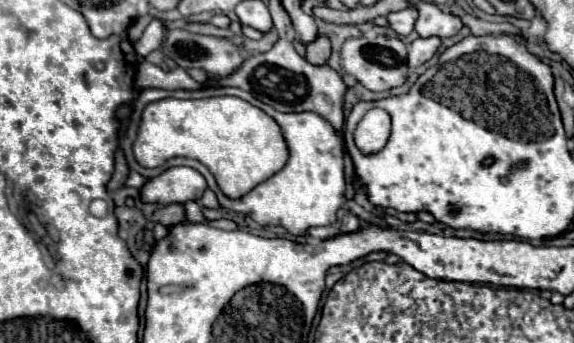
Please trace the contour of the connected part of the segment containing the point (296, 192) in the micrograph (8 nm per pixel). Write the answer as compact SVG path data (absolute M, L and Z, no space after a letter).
M208 86L208 88L194 90L194 92L190 92L190 90L144 88L142 92L138 92L136 95L134 106L136 106L136 109L143 111L152 100L162 100L162 98L208 98L208 96L230 96L230 94L242 98L242 100L246 100L246 102L250 102L250 104L262 108L262 110L266 110L266 112L276 120L276 124L280 126L282 136L284 136L284 140L286 140L286 144L288 144L288 152L290 152L288 164L286 164L280 172L276 172L272 178L268 178L266 182L258 184L252 192L248 192L246 198L242 198L242 200L228 200L228 198L220 192L220 188L216 186L216 180L212 178L210 170L208 170L202 162L192 160L192 158L170 158L168 162L164 162L162 166L158 166L158 168L154 168L154 170L152 170L152 168L144 168L144 166L140 166L140 164L134 160L134 154L132 154L132 140L122 140L122 142L120 142L119 136L119 145L120 148L124 150L124 156L126 156L126 162L128 162L130 170L136 170L136 172L142 174L144 178L152 178L152 176L158 176L158 174L162 174L164 170L168 170L168 168L172 168L172 166L190 166L190 168L196 168L196 170L206 178L208 188L218 196L218 202L220 202L222 208L234 210L234 212L238 212L238 214L246 214L246 216L250 216L254 222L258 222L258 224L262 224L262 226L282 226L282 228L286 228L290 234L296 234L296 236L304 234L310 226L330 226L330 224L334 224L336 212L338 212L338 210L344 206L344 202L346 202L346 198L344 198L344 160L342 160L342 158L344 158L344 134L338 132L338 130L334 130L332 126L330 126L330 128L318 128L318 114L314 114L314 112L298 112L298 114L274 112L274 108L270 108L268 104L262 104L260 100L254 100L248 92L242 92L240 88L222 88L222 86Z

